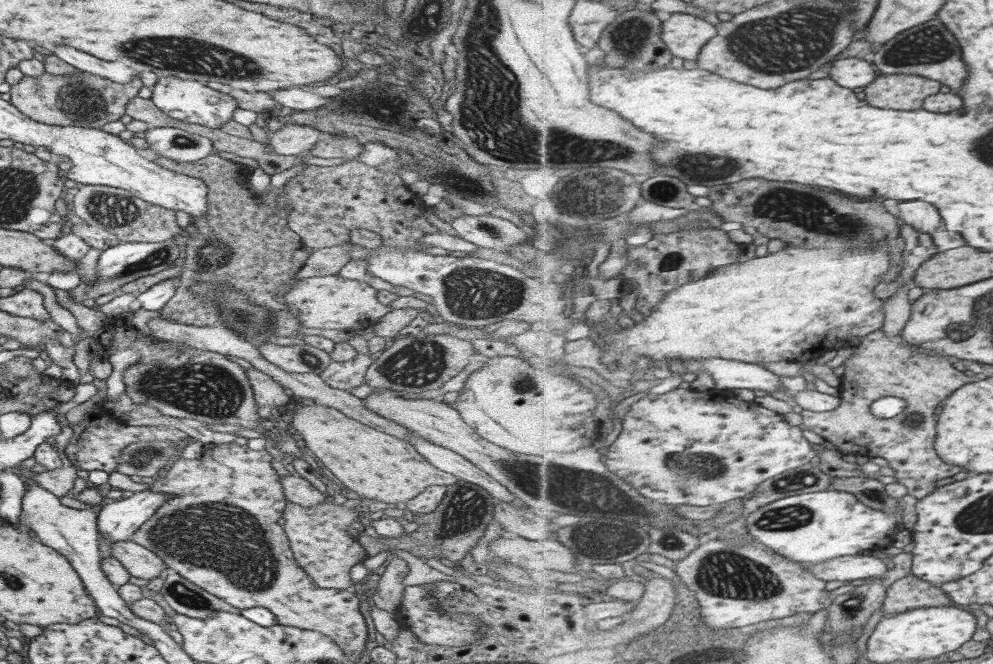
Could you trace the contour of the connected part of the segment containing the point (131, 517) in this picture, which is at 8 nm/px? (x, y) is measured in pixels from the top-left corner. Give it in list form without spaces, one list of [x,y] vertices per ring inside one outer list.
[[[145,489],[98,507],[96,525],[101,538],[98,541],[100,556],[111,557],[110,544],[131,538],[135,530],[167,499],[165,493]]]

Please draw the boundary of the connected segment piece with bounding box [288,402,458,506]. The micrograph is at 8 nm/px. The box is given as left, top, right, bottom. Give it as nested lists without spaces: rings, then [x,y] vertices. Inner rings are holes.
[[[304,402],[301,408],[288,413],[289,432],[305,442],[309,454],[314,454],[322,463],[323,468],[329,470],[343,485],[344,490],[353,491],[357,496],[375,499],[392,506],[396,502],[405,502],[429,486],[449,487],[457,483],[457,478],[434,468],[415,449],[403,439],[397,439],[374,428],[363,425],[357,420],[347,418],[335,408],[317,406],[312,402]]]

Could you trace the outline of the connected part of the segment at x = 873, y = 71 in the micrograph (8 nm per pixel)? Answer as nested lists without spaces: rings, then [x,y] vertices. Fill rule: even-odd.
[[[861,58],[839,59],[832,64],[829,76],[845,88],[861,88],[878,80],[879,70],[874,63]]]

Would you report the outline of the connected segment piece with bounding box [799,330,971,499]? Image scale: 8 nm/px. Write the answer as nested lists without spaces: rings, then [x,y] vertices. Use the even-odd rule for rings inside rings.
[[[883,330],[869,334],[862,338],[861,345],[855,348],[853,354],[843,362],[845,371],[838,388],[839,397],[842,399],[841,405],[830,412],[799,410],[803,419],[802,427],[809,428],[832,443],[841,454],[848,452],[853,455],[865,454],[869,457],[884,458],[894,470],[898,482],[907,487],[909,495],[921,499],[925,493],[939,490],[939,487],[949,482],[951,476],[961,472],[961,468],[947,464],[936,450],[938,411],[945,404],[947,398],[955,393],[955,390],[959,390],[961,386],[971,382],[971,378],[967,374],[959,372],[952,363],[953,360],[947,360],[937,354],[931,358],[927,353],[915,352],[910,346],[903,345],[898,340],[887,336]],[[887,396],[895,396],[907,401],[906,411],[893,419],[881,419],[877,418],[875,414],[871,414],[871,405]]]

